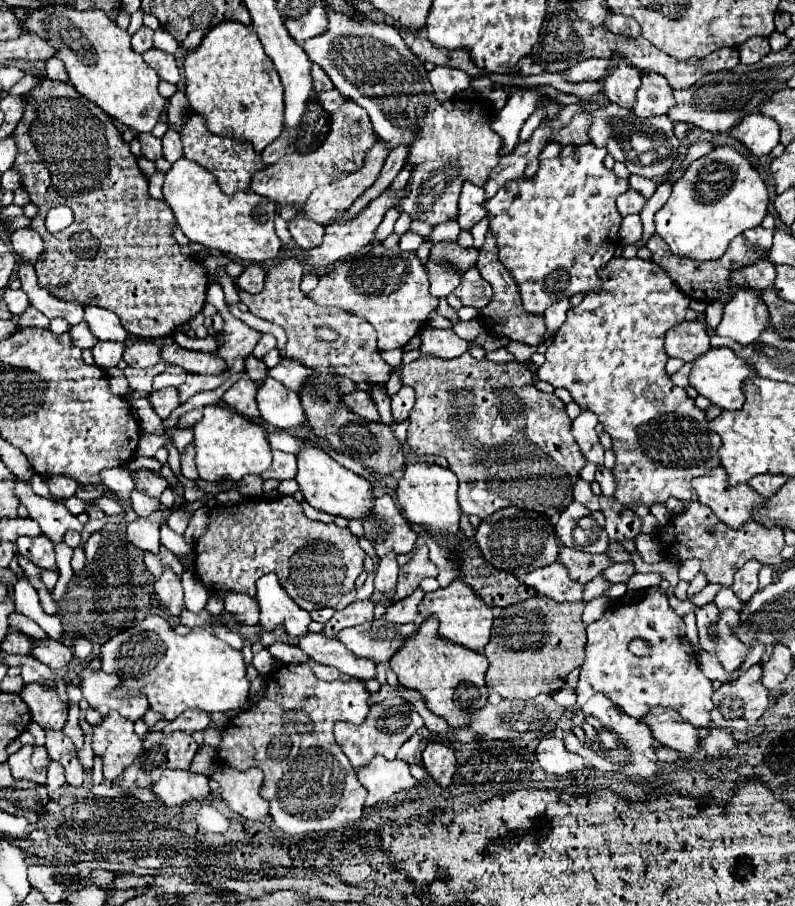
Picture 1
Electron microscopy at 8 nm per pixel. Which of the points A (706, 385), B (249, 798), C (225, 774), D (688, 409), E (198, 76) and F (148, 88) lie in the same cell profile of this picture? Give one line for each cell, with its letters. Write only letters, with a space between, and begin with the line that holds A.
A
B C
D
E
F

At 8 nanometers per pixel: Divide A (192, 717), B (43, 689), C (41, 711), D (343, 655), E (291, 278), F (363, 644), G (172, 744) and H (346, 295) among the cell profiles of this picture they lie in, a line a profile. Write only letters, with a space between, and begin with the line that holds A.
A
B C
D
E
F
G
H

